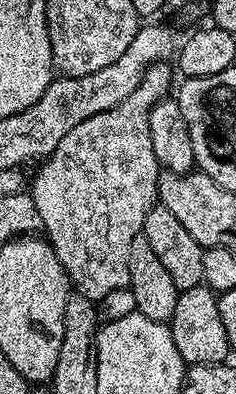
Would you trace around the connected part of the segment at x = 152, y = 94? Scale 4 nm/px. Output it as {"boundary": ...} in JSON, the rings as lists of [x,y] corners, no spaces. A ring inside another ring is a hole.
{"boundary":[[[161,62],[152,64],[142,74],[142,78],[138,82],[134,94],[130,94],[130,98],[118,102],[118,106],[114,106],[110,110],[102,110],[102,114],[94,114],[94,118],[86,118],[82,122],[78,122],[78,126],[74,126],[74,130],[70,130],[70,134],[66,134],[66,138],[62,138],[58,142],[58,146],[52,151],[51,156],[47,157],[37,167],[41,168],[37,170],[36,177],[33,180],[31,177],[30,195],[34,206],[38,206],[43,235],[46,237],[48,243],[52,245],[52,249],[58,254],[58,262],[62,262],[71,287],[79,295],[93,302],[99,302],[102,298],[106,298],[106,294],[111,294],[114,290],[122,290],[128,287],[128,283],[130,282],[130,262],[128,261],[130,258],[130,242],[134,242],[134,238],[143,233],[146,214],[151,208],[157,207],[158,197],[156,191],[158,190],[158,182],[162,175],[162,169],[159,162],[154,158],[154,146],[150,143],[150,118],[148,117],[148,111],[157,102],[169,95],[168,87],[172,84],[172,72],[174,76],[174,68],[171,63]]]}

